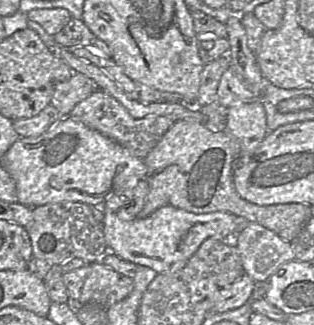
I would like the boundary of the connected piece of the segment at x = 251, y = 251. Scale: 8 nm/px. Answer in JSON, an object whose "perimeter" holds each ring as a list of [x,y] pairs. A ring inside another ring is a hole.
{"perimeter":[[[245,222],[234,237],[228,237],[240,255],[244,274],[265,282],[284,263],[295,258],[290,241],[255,222]]]}

